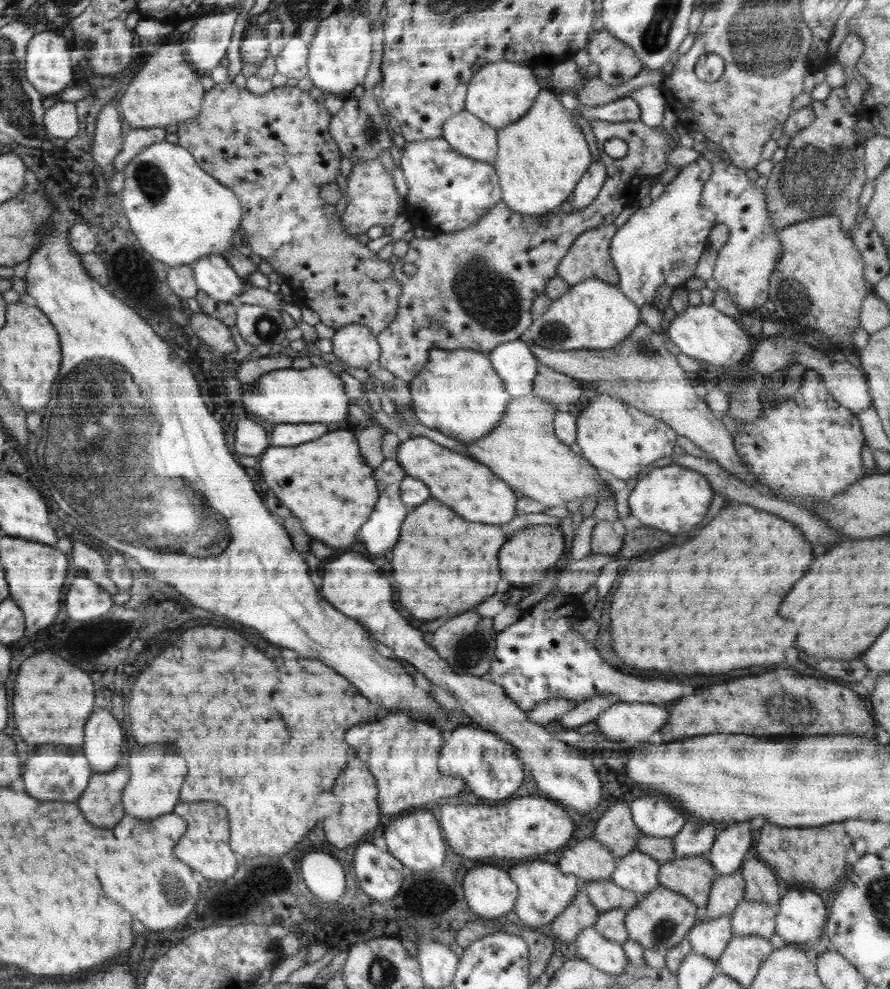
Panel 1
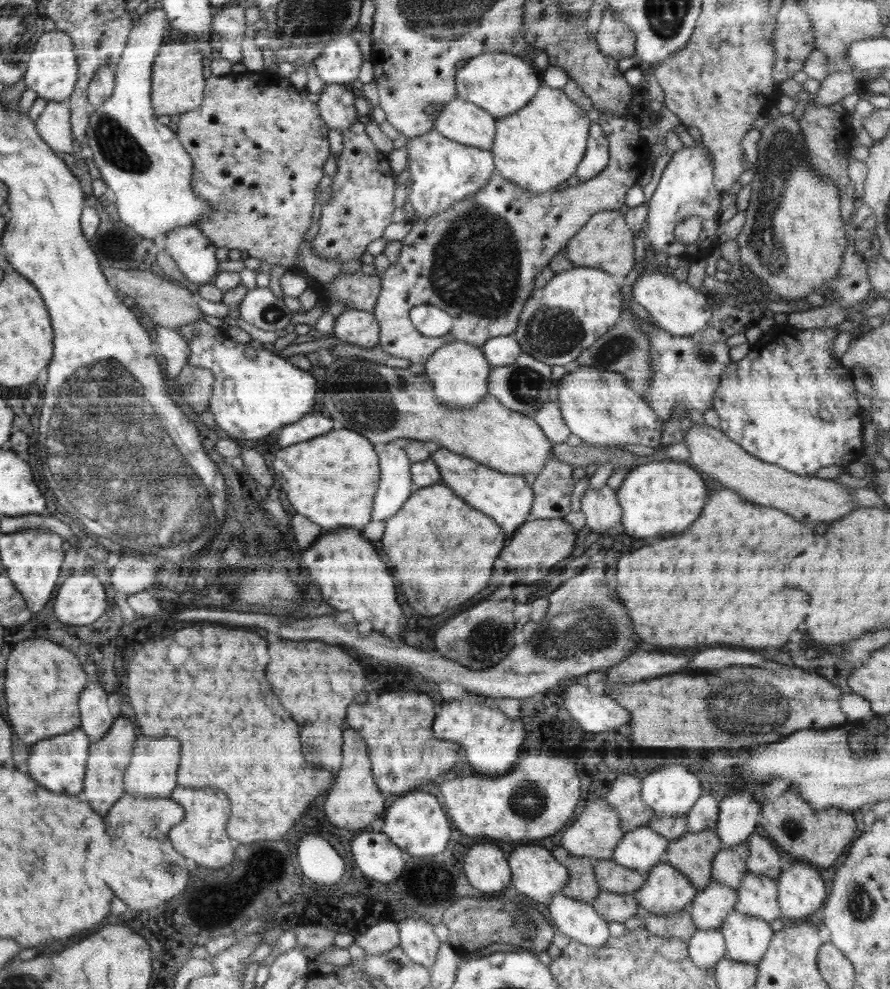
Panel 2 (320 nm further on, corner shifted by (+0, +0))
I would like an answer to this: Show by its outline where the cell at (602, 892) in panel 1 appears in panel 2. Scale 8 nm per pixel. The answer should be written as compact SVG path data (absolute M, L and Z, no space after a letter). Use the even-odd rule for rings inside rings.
M613 859L593 861L596 882L602 892L634 894L647 880L646 874L622 868Z

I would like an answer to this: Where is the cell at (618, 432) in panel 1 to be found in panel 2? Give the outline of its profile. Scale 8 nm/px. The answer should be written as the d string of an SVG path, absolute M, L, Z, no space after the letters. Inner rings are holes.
M570 367L570 372L559 382L558 404L564 423L572 434L580 437L583 444L600 445L602 447L622 448L624 444L642 444L656 448L660 446L660 438L665 424L659 416L648 406L648 403L632 391L624 376L616 372L602 372L596 368Z

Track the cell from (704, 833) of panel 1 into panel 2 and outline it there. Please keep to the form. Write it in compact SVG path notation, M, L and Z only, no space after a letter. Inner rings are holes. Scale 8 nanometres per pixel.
M706 784L704 792L685 815L688 832L695 833L716 828L719 817L719 801L716 799L715 788Z

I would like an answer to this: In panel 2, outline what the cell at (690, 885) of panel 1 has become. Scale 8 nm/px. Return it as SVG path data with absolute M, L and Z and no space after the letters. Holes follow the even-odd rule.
M712 829L686 832L682 838L672 840L667 845L666 864L684 874L697 891L704 890L712 881L712 861L722 849L716 834Z

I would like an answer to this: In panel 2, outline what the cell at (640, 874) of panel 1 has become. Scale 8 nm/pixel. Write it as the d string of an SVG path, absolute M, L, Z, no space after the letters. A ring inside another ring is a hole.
M648 824L624 833L613 853L613 860L622 868L647 874L656 864L665 861L669 841L656 834Z

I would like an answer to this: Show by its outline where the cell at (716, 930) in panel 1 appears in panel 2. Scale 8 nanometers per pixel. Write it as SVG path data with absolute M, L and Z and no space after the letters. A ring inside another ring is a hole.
M711 881L697 892L687 911L697 930L720 930L730 912L735 911L736 902L734 889Z

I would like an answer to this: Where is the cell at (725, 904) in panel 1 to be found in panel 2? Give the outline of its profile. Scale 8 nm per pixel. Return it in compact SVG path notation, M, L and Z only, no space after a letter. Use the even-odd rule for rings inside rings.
M748 842L738 844L734 848L721 849L712 861L712 881L730 886L738 890L742 878L747 873L747 859L749 858Z

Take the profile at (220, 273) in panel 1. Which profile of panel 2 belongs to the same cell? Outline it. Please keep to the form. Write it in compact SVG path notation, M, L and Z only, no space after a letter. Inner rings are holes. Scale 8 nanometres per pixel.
M198 226L176 228L165 236L164 248L188 280L204 284L218 275L217 245Z

